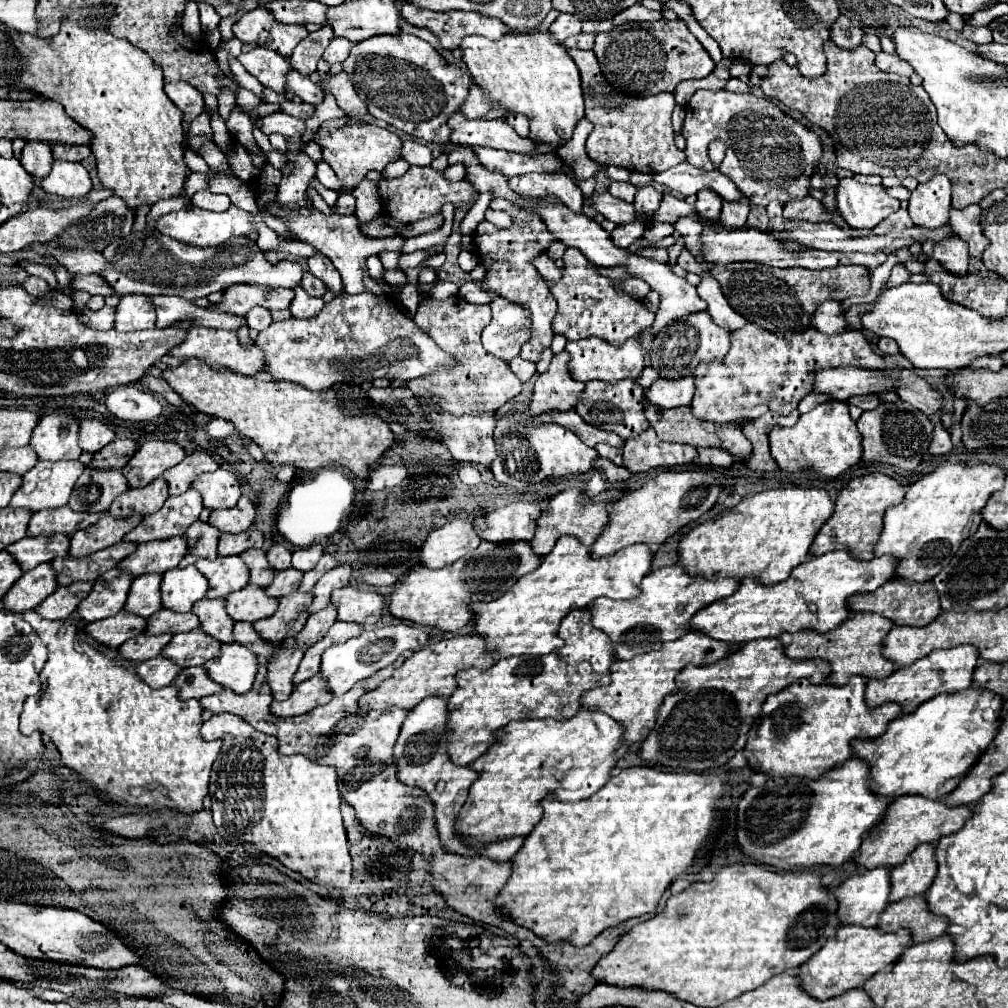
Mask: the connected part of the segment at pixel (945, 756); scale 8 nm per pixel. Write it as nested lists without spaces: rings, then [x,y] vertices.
[[[978,688],[934,696],[914,712],[892,720],[882,736],[852,740],[854,756],[870,762],[870,788],[876,794],[888,798],[920,794],[940,800],[962,782],[998,734],[1002,702],[996,692]]]

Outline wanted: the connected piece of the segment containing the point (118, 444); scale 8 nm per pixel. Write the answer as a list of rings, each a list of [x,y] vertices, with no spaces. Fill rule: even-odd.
[[[116,438],[106,448],[98,450],[88,466],[92,468],[122,468],[134,456],[138,444],[130,438]]]

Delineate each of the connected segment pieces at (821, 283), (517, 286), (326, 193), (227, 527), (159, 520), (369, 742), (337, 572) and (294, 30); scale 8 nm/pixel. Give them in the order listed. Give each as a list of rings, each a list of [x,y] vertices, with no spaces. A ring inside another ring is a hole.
[[[750,262],[734,264],[714,264],[710,270],[712,276],[720,282],[722,294],[728,304],[750,322],[778,334],[790,336],[810,326],[810,316],[816,306],[824,300],[846,300],[850,296],[866,294],[870,288],[870,274],[864,266],[836,266],[828,270],[806,270],[806,268],[770,268]],[[842,288],[842,292],[834,292]]]
[[[494,198],[490,202],[490,208],[494,210],[506,210],[508,214],[514,216],[514,226],[508,230],[500,230],[494,224],[482,220],[472,234],[474,240],[474,250],[472,254],[478,258],[478,264],[486,268],[486,276],[482,280],[484,288],[496,296],[508,298],[510,302],[526,308],[532,314],[532,324],[530,324],[530,340],[522,346],[520,358],[536,362],[540,352],[550,346],[552,342],[552,320],[556,316],[556,300],[546,284],[546,280],[538,274],[538,270],[532,266],[532,260],[544,252],[548,252],[550,244],[556,242],[554,234],[546,228],[544,220],[538,216],[538,212],[532,206],[516,208],[510,200],[506,198]]]
[[[312,180],[312,186],[320,192],[320,196],[324,198],[324,202],[330,206],[330,208],[336,208],[336,200],[338,200],[338,194],[334,192],[334,190],[328,190],[328,188],[324,188],[318,180]]]
[[[242,496],[234,508],[214,510],[210,514],[208,522],[212,526],[220,528],[220,532],[238,534],[238,532],[244,532],[244,530],[248,530],[252,526],[254,516],[256,516],[256,508],[254,508],[252,500],[246,498],[246,496]]]
[[[188,488],[180,496],[170,496],[158,512],[144,516],[142,522],[132,532],[128,532],[124,540],[146,542],[184,534],[186,528],[198,520],[200,512],[202,512],[202,496],[198,496],[194,488]]]
[[[236,622],[234,640],[248,646],[258,656],[260,668],[258,668],[254,686],[250,692],[244,692],[244,694],[224,692],[226,696],[220,696],[220,692],[216,692],[212,696],[204,696],[200,700],[204,710],[210,710],[212,714],[230,712],[230,714],[242,716],[258,732],[280,738],[280,746],[278,746],[280,754],[308,754],[308,758],[318,764],[336,766],[338,776],[340,776],[340,784],[338,784],[340,794],[356,810],[356,818],[362,822],[362,826],[372,834],[398,840],[398,844],[406,850],[414,850],[416,854],[410,860],[412,876],[414,872],[424,874],[424,878],[432,882],[434,890],[446,898],[448,906],[456,908],[460,914],[466,914],[476,922],[486,922],[486,924],[502,928],[504,932],[520,940],[524,938],[530,940],[540,950],[540,954],[552,964],[552,968],[558,972],[560,978],[566,978],[570,974],[578,974],[582,978],[590,976],[596,962],[612,950],[616,940],[624,934],[626,926],[622,924],[622,926],[616,926],[616,930],[606,930],[588,946],[578,948],[570,942],[548,944],[534,932],[528,932],[526,928],[518,926],[514,920],[506,918],[498,910],[496,898],[512,874],[512,862],[498,864],[496,860],[484,860],[484,856],[458,856],[458,854],[446,852],[438,840],[438,830],[434,828],[434,804],[430,804],[430,796],[426,796],[426,792],[422,792],[420,788],[408,788],[408,784],[400,784],[396,776],[398,768],[394,768],[394,744],[398,740],[402,720],[406,720],[410,710],[366,708],[366,712],[360,712],[358,698],[366,690],[362,688],[362,682],[358,682],[350,692],[332,698],[328,704],[318,706],[314,712],[294,716],[294,718],[278,718],[270,714],[268,710],[272,702],[272,692],[270,692],[270,686],[266,684],[266,664],[276,656],[280,646],[262,640],[258,632],[254,632],[254,626],[246,622]],[[282,720],[290,720],[288,726],[294,726],[294,730],[288,734],[280,732]]]
[[[338,564],[336,568],[332,568],[330,572],[326,572],[318,582],[316,586],[312,588],[314,592],[314,602],[310,606],[310,612],[318,612],[322,608],[326,608],[330,604],[330,592],[334,588],[342,588],[346,584],[350,584],[350,578],[352,578],[352,572],[354,568],[350,564]]]
[[[254,8],[250,12],[244,12],[236,24],[234,24],[234,36],[238,40],[246,42],[258,42],[260,46],[266,46],[282,56],[290,56],[296,44],[308,36],[308,30],[304,26],[296,24],[282,24],[270,16],[264,8]]]

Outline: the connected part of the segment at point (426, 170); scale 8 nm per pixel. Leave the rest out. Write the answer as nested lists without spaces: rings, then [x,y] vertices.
[[[410,166],[408,172],[400,178],[382,178],[378,184],[378,192],[382,198],[384,214],[402,222],[416,222],[420,218],[432,216],[442,210],[444,202],[452,202],[458,210],[466,210],[470,208],[468,202],[474,196],[474,188],[468,180],[452,182],[444,176],[444,172],[438,172],[432,166]]]

